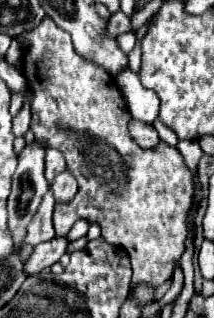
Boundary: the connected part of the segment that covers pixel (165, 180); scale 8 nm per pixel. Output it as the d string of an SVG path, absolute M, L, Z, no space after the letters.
M44 17L44 21L34 31L20 35L18 41L26 43L24 77L34 95L30 129L34 131L40 143L58 149L66 157L68 169L78 179L76 197L66 205L54 207L52 223L56 235L64 237L64 233L68 233L78 219L98 223L102 229L102 239L110 245L122 247L128 253L132 265L130 285L148 285L158 289L174 275L174 269L180 263L180 257L186 249L184 243L188 237L188 215L192 207L194 181L182 155L178 153L178 149L172 149L166 143L160 143L156 151L146 151L134 143L128 131L132 115L126 111L126 101L122 99L114 77L102 67L82 59L74 51L70 35L58 29L52 19Z

